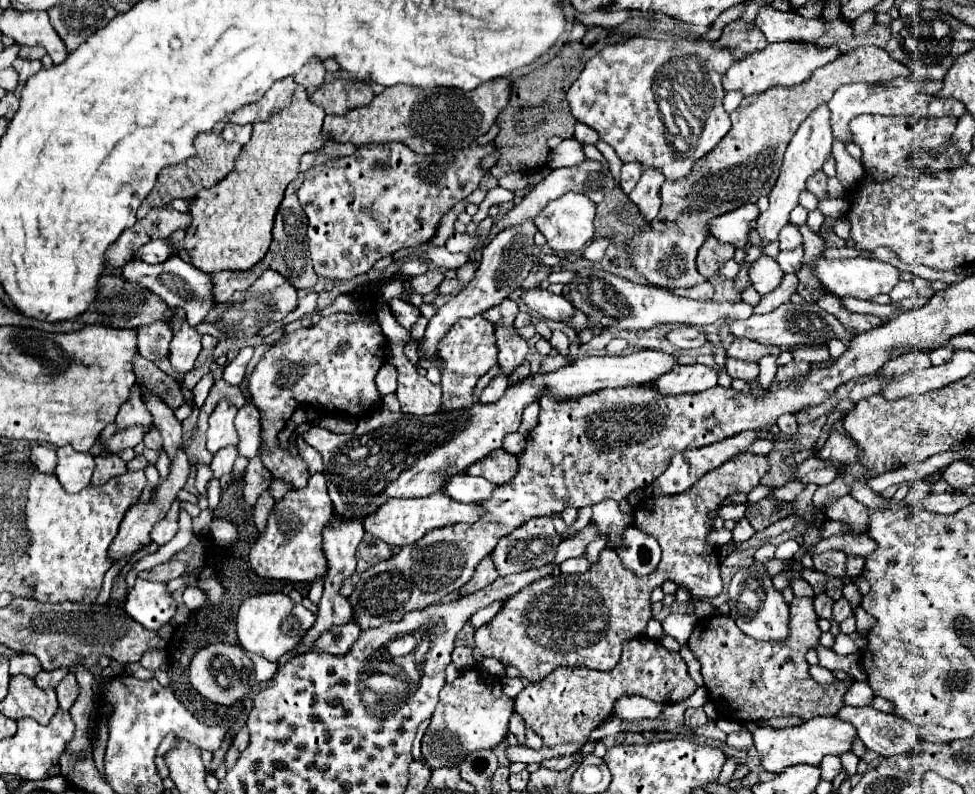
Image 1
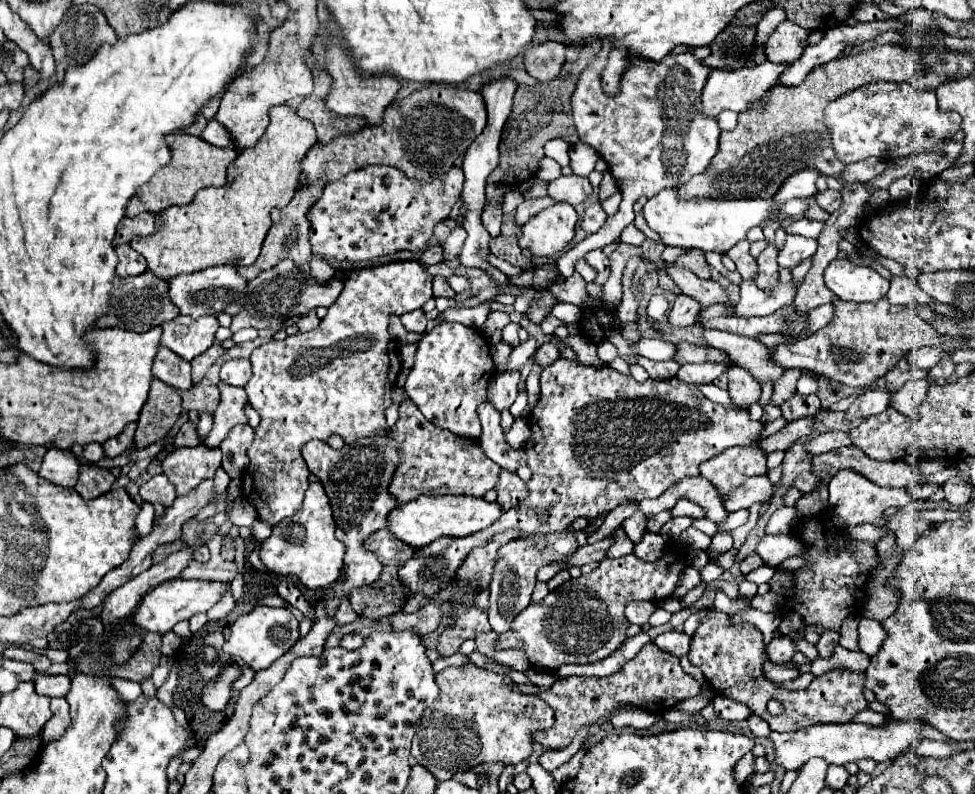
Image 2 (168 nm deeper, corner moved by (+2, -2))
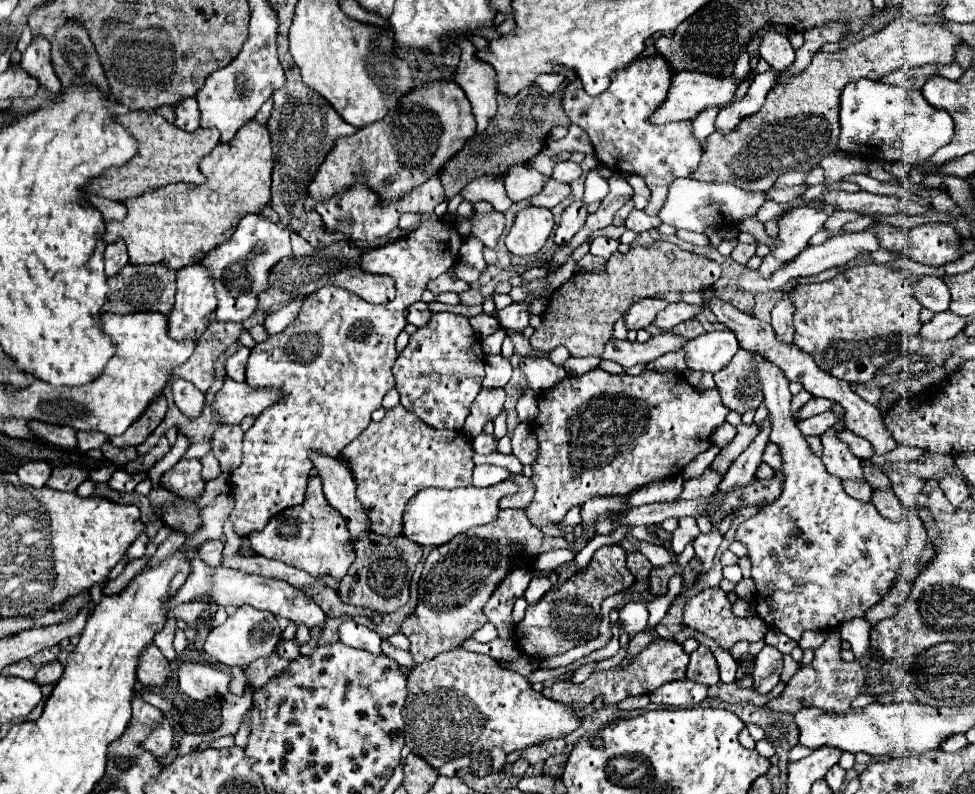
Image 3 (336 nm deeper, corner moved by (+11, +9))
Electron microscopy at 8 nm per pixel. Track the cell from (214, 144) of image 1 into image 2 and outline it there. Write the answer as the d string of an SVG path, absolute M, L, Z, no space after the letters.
M170 133L166 135L166 143L172 151L170 163L158 169L150 183L142 185L138 193L134 193L134 197L126 205L128 217L136 217L142 211L160 213L172 205L186 205L192 201L196 191L204 187L222 187L226 183L226 167L238 157L238 151L234 151L232 147L214 147L188 133Z

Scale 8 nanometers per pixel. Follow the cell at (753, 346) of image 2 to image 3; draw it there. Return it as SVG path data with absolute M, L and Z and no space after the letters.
M751 352L751 356L773 422L769 440L775 442L783 454L785 464L781 472L785 474L785 486L777 504L767 504L737 528L737 540L747 546L749 558L753 562L751 576L757 582L757 614L769 628L777 628L789 638L799 640L801 634L809 628L831 630L851 618L865 616L865 612L883 598L897 576L899 554L907 542L907 522L891 522L883 518L871 502L861 504L859 500L845 494L841 480L825 472L821 458L809 450L803 434L799 432L797 422L791 416L793 394L789 392L789 380L781 368L769 364L769 360L765 360L759 352Z

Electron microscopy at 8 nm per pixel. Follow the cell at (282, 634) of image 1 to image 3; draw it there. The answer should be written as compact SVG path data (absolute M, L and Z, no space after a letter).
M239 606L237 612L233 616L229 616L221 626L213 628L211 634L205 640L205 652L215 656L221 664L225 666L239 666L239 668L247 668L253 660L269 656L275 646L281 640L281 630L279 624L275 620L275 616L271 612L265 610L257 610L253 606Z

